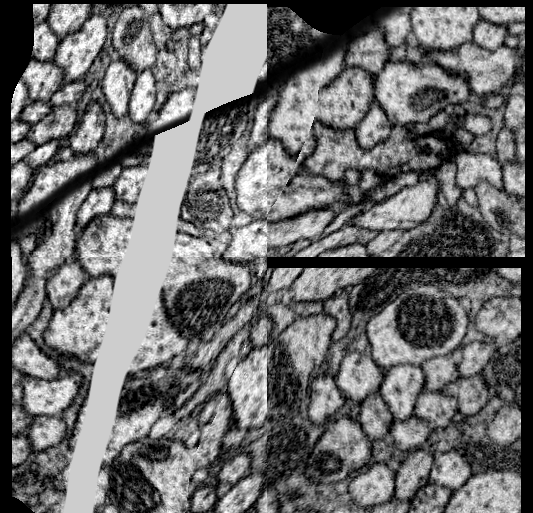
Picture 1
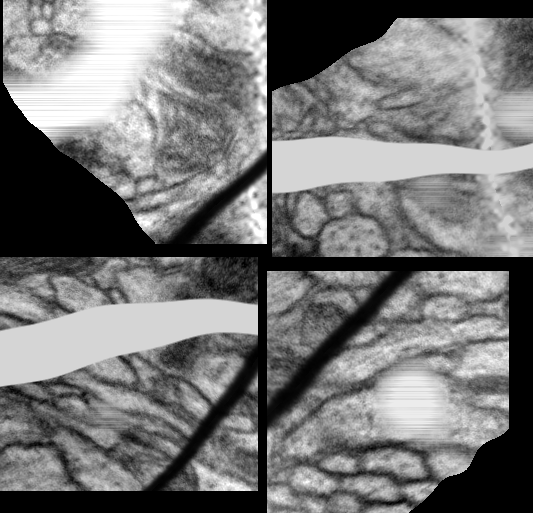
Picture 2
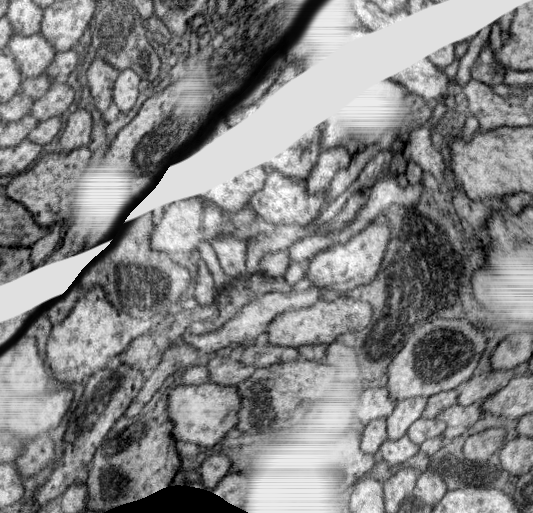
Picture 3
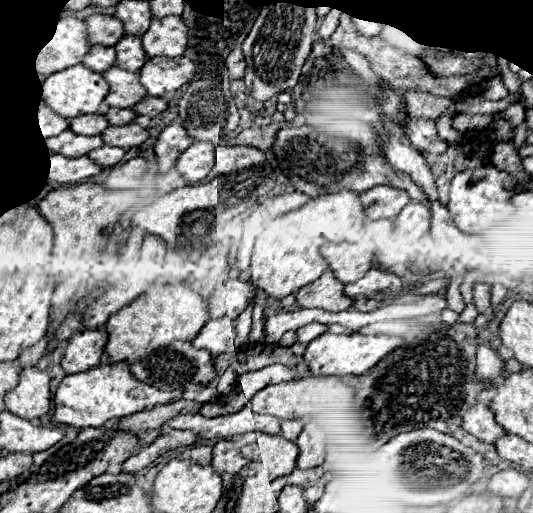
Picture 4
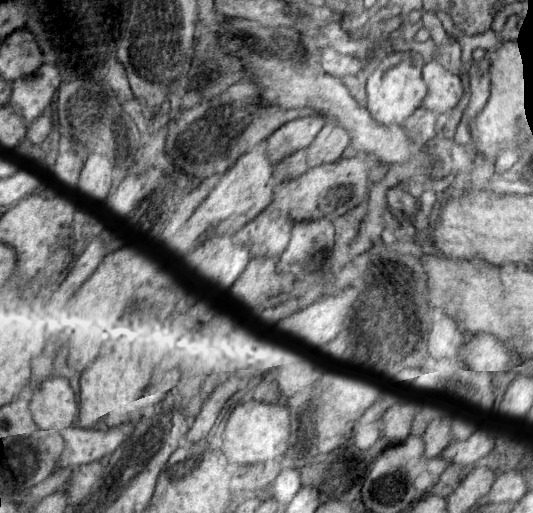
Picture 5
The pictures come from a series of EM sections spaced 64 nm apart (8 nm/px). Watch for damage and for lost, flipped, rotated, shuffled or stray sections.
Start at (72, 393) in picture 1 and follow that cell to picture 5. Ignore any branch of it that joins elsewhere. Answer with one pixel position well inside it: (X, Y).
(81, 446)

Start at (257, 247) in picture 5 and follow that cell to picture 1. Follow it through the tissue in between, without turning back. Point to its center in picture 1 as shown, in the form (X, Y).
(343, 105)

